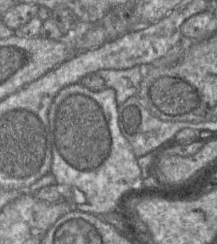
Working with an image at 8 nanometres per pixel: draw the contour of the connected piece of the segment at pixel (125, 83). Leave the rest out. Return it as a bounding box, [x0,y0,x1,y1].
[95,65,148,106]

